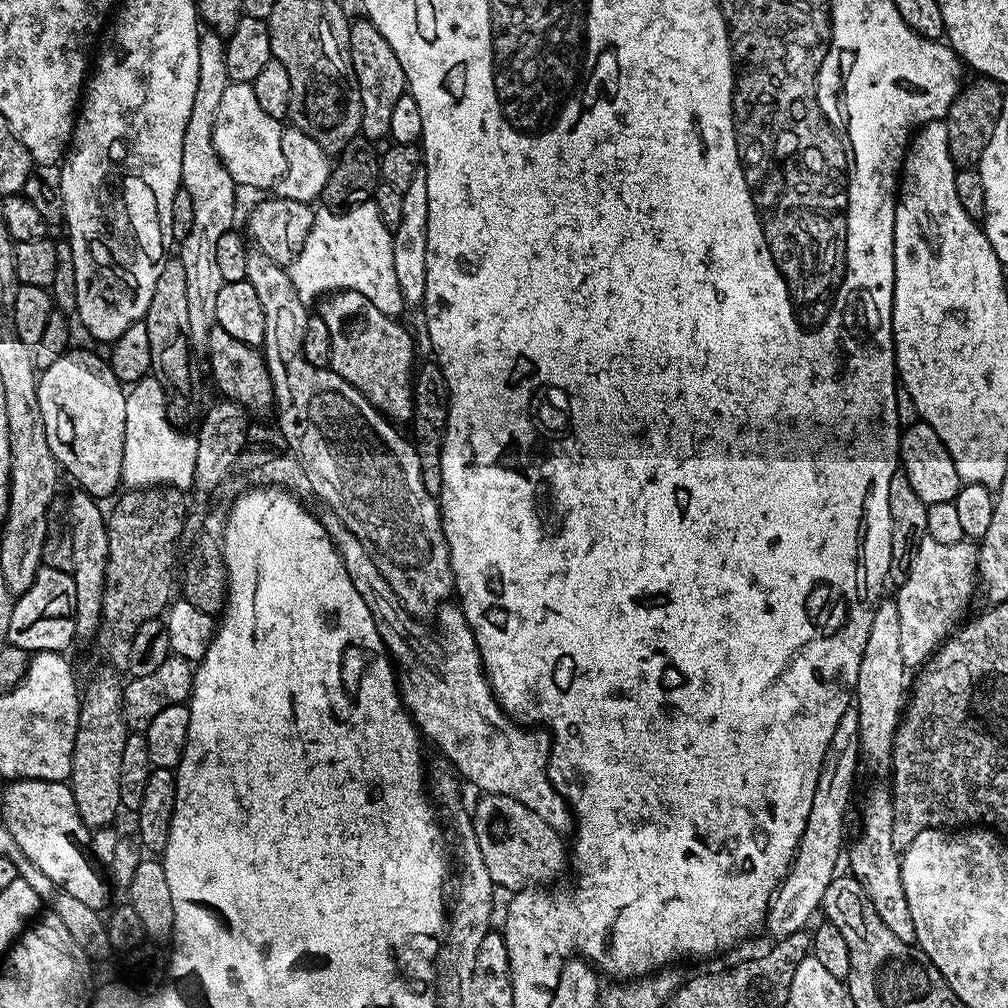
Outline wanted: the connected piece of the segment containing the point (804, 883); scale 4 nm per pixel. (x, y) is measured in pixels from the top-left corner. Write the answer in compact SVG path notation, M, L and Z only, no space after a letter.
M849 706L846 714L838 718L838 727L818 774L818 786L814 790L814 802L810 806L810 818L806 818L806 830L800 835L800 845L788 869L787 876L780 881L774 899L768 906L766 929L773 938L792 936L805 931L808 919L821 911L826 890L833 887L837 875L836 863L841 863L845 851L844 823L848 820L848 807L852 804L852 791L856 788L856 771L862 768L860 755L860 730L858 710Z

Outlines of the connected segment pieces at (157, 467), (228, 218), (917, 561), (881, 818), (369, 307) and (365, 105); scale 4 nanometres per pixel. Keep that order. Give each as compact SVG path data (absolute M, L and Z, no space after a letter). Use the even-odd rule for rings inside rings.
M149 374L131 385L125 396L126 436L123 438L121 483L130 490L148 487L189 489L197 465L197 440L193 433L179 433L168 420L168 393L160 380Z
M211 30L200 33L198 42L198 90L194 94L194 108L186 122L186 134L182 138L182 174L180 182L194 201L194 226L190 234L179 245L178 259L186 266L186 302L190 313L192 347L204 350L208 347L210 330L216 327L218 290L222 290L224 279L218 271L218 238L233 231L232 219L236 216L236 192L238 186L230 178L226 166L220 160L212 141L214 118L222 94L226 94L230 83L224 57L225 39Z
M925 539L914 554L906 582L895 589L894 599L900 616L900 644L905 665L923 665L953 631L952 623L960 607L978 588L975 543L943 544Z
M887 787L876 788L864 800L864 817L860 820L860 837L856 840L856 845L849 847L846 852L846 864L850 867L851 875L866 890L870 902L874 902L874 910L878 910L878 918L886 922L890 934L902 942L910 945L916 944L916 931L914 930L914 918L910 918L910 906L906 906L906 890L902 890L902 878L900 877L900 856L896 847L892 845L890 830L892 829L892 794Z
M350 291L329 295L318 308L329 330L331 369L354 386L393 422L411 421L416 344L397 317L378 310L369 298ZM324 304L324 305L322 305Z
M367 18L351 21L350 62L354 66L354 74L358 78L362 98L360 132L367 140L380 142L380 139L388 136L394 102L398 102L398 98L405 95L406 92L402 62L398 62L398 54L394 54L394 50L390 50L390 42L386 42L386 38L382 38L380 31Z

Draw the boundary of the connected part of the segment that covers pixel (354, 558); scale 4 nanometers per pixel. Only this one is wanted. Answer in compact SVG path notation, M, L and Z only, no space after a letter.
M334 514L325 515L322 523L340 552L350 574L350 582L354 582L354 590L358 590L358 594L362 594L362 602L370 606L378 634L398 665L400 698L416 721L416 727L440 747L441 754L453 764L451 767L465 781L468 779L477 788L477 793L514 798L522 802L522 806L534 810L534 814L538 814L538 818L545 820L555 832L567 833L567 828L569 831L574 824L572 809L548 777L551 735L536 728L524 729L520 725L523 723L517 722L500 707L488 683L478 642L459 603L440 605L438 617L444 648L440 644L432 644L431 634L420 625L423 623L419 619L408 615L394 590L390 590L390 582L382 578L378 566L374 566L359 538L350 534L347 526Z

